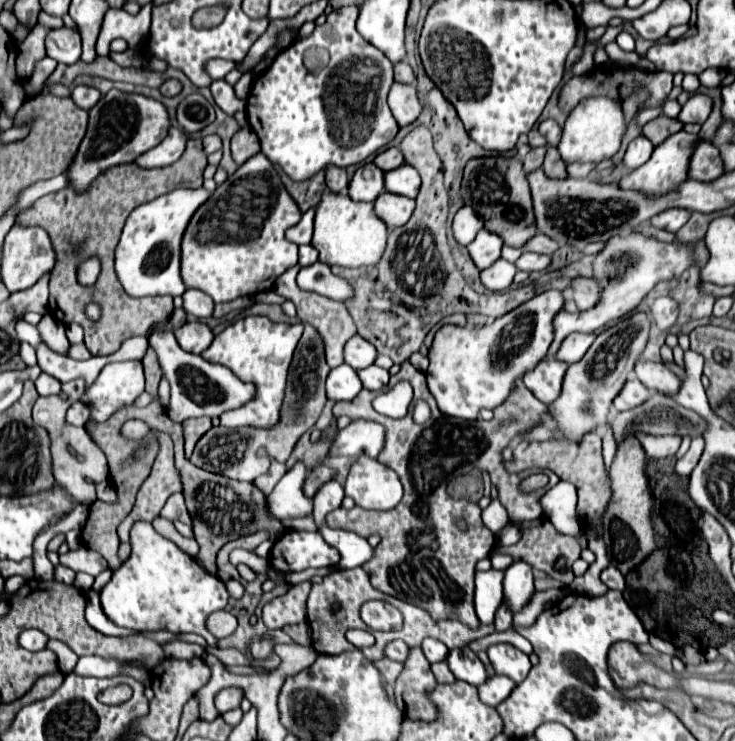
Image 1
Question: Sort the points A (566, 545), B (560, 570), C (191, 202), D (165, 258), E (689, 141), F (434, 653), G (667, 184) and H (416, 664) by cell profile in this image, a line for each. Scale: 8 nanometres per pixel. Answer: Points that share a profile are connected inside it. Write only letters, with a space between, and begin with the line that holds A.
A B
C D
E G
F
H

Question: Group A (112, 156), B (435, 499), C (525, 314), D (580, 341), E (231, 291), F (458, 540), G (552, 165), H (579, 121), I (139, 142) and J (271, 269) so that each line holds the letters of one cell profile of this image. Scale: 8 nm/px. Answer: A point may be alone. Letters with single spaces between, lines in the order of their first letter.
A I
B F
C
D
E J
G
H

